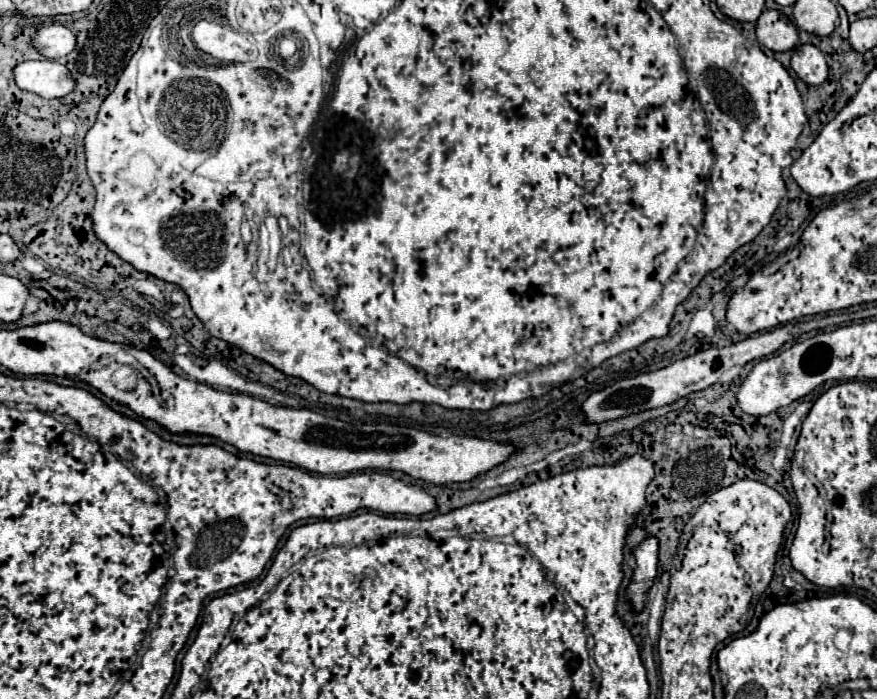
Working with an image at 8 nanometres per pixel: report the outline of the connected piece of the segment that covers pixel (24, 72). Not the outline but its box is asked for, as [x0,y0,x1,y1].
[15,59,75,99]

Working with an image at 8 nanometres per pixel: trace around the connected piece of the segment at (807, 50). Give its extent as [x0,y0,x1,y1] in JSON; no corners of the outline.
[791,45,829,85]

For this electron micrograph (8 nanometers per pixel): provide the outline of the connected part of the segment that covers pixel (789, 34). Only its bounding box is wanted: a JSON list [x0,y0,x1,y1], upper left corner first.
[757,11,797,51]

